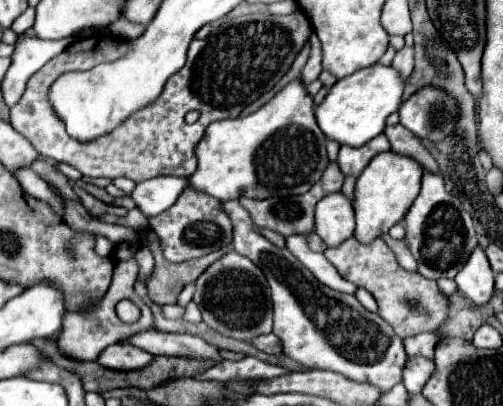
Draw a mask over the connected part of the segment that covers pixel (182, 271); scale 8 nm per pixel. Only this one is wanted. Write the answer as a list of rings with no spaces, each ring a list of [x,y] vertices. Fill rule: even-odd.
[[[153,232],[149,234],[149,248],[153,250],[153,256],[155,256],[155,272],[153,272],[153,278],[149,278],[147,282],[147,290],[149,290],[149,298],[159,306],[177,304],[177,298],[187,284],[195,282],[215,260],[219,260],[223,254],[233,250],[233,246],[229,244],[205,258],[189,260],[185,264],[171,264],[163,258],[161,246]]]

